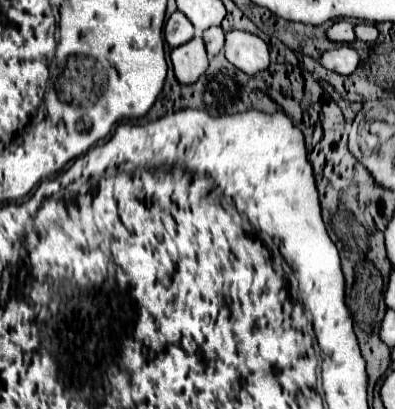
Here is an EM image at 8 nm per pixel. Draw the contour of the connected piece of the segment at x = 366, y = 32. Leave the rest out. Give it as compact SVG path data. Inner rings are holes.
M357 24L355 26L355 34L357 34L357 40L375 42L379 38L379 28L373 26L373 24Z

